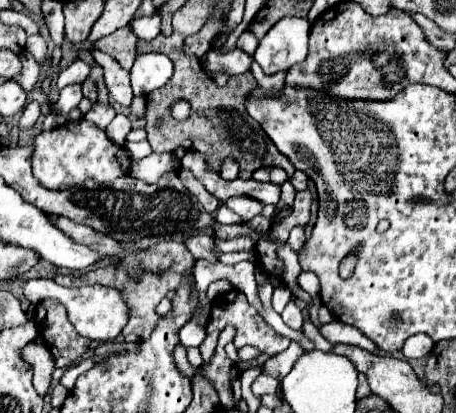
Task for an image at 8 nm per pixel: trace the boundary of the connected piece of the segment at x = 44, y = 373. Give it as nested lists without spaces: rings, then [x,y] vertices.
[[[31,342],[29,346],[25,346],[23,352],[23,360],[27,360],[33,366],[33,384],[35,390],[43,396],[47,394],[49,386],[51,386],[51,374],[55,370],[55,360],[53,354],[39,342]]]

